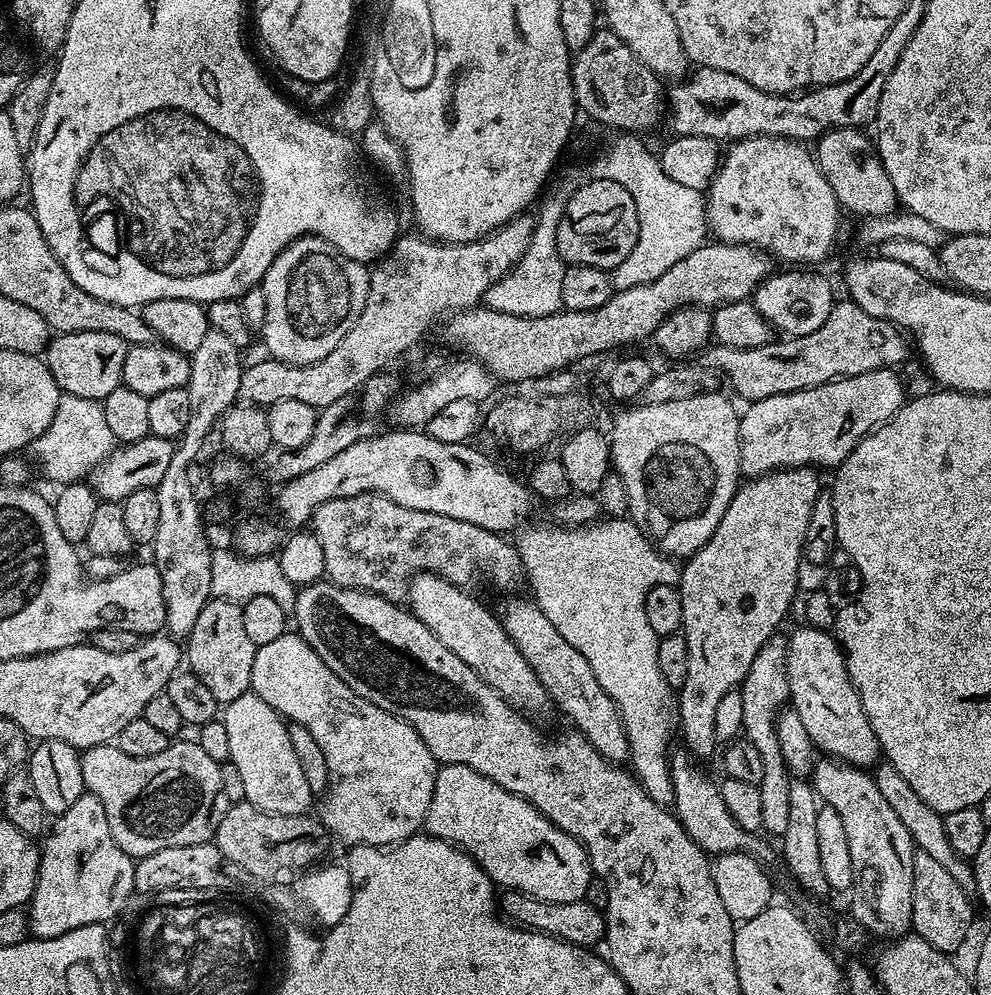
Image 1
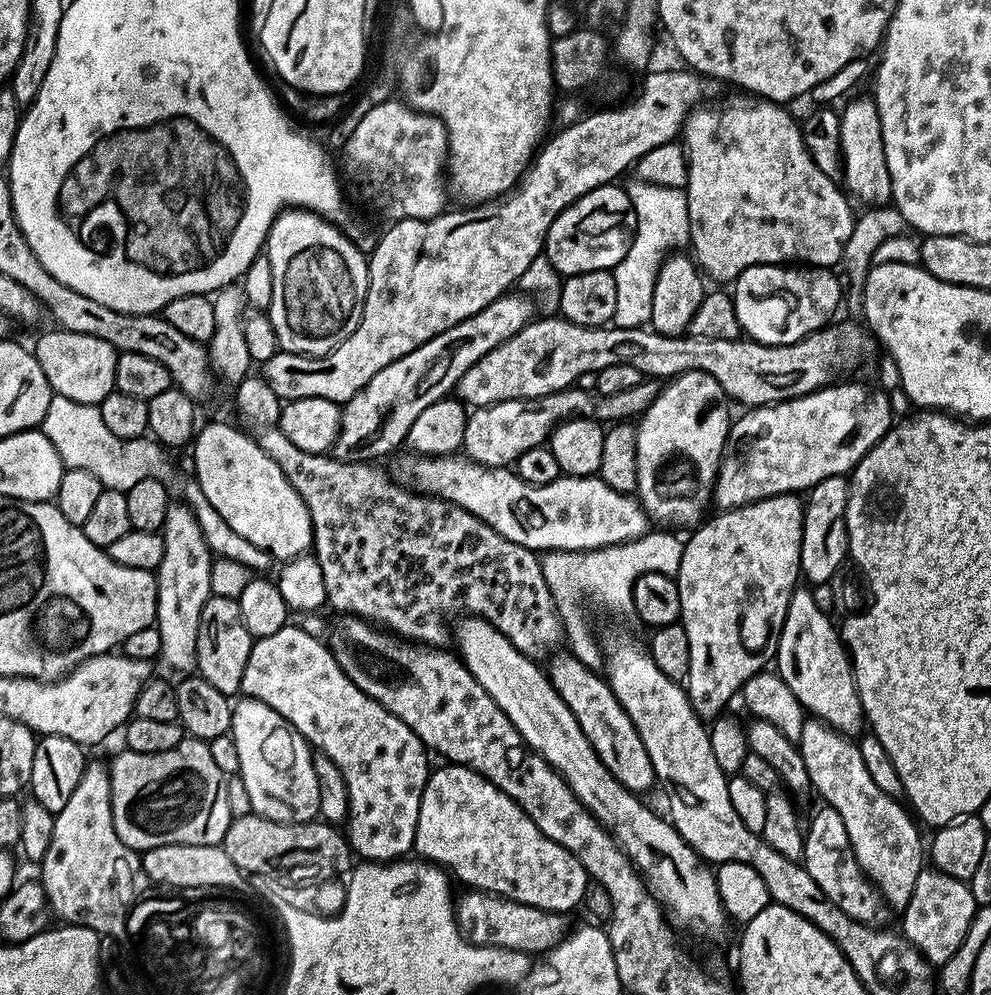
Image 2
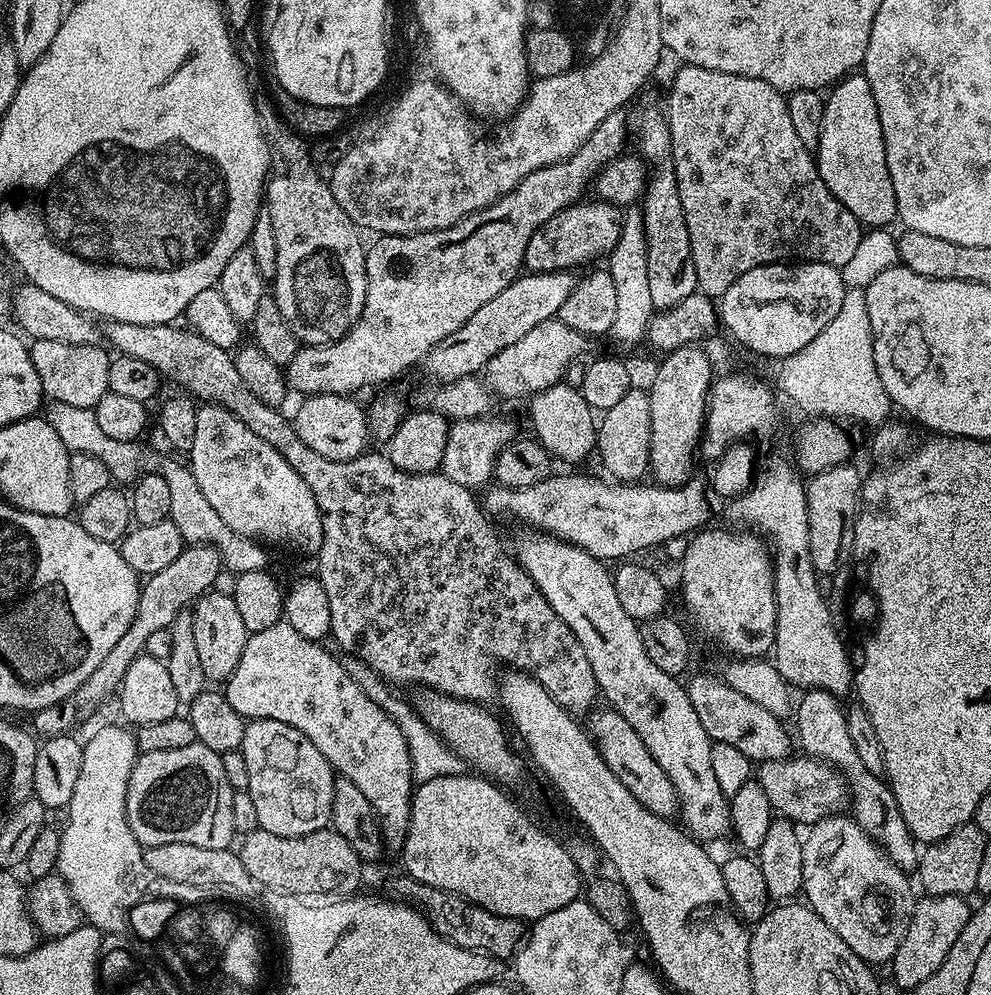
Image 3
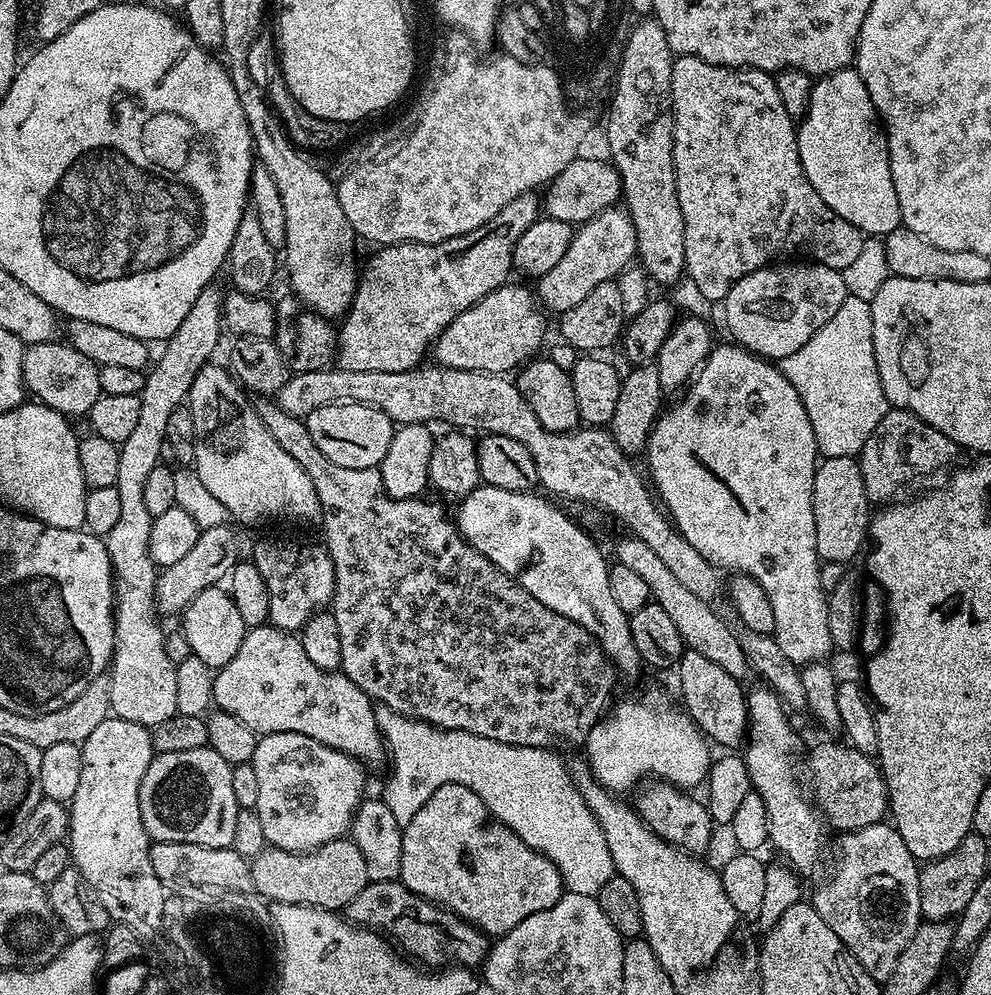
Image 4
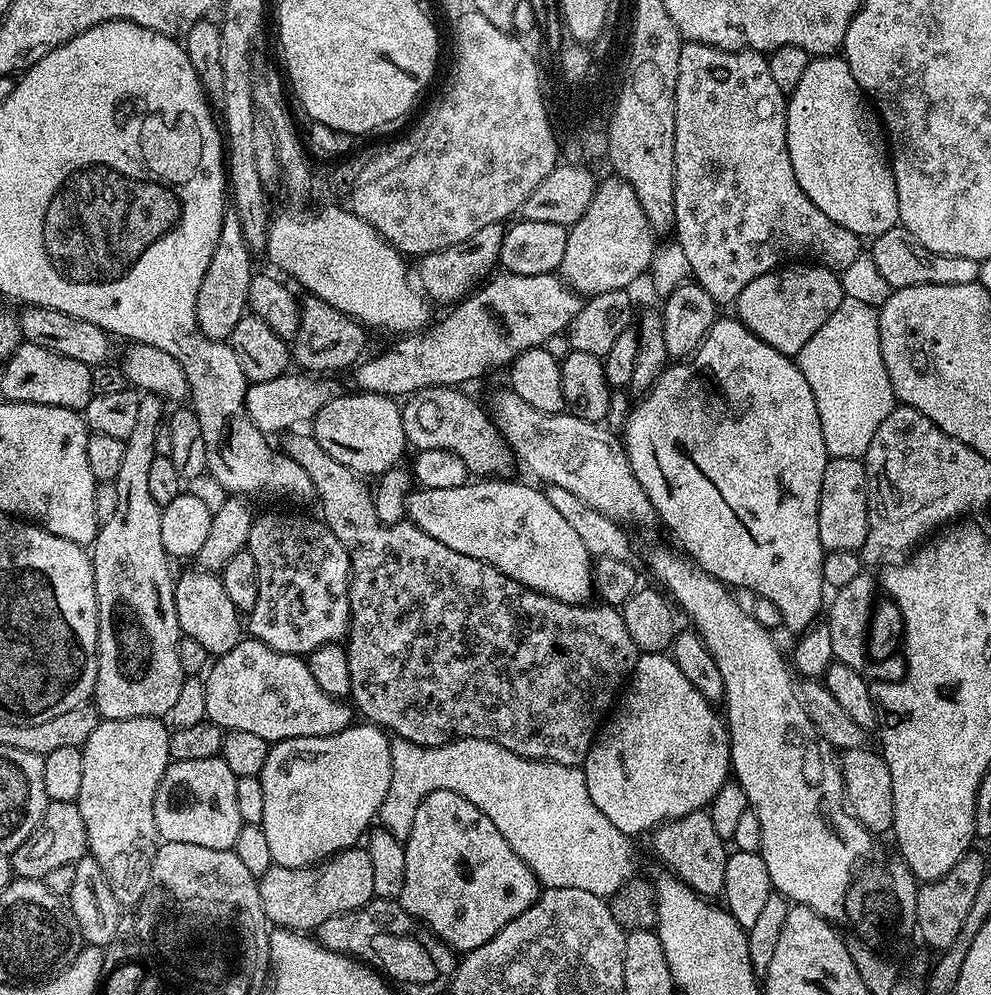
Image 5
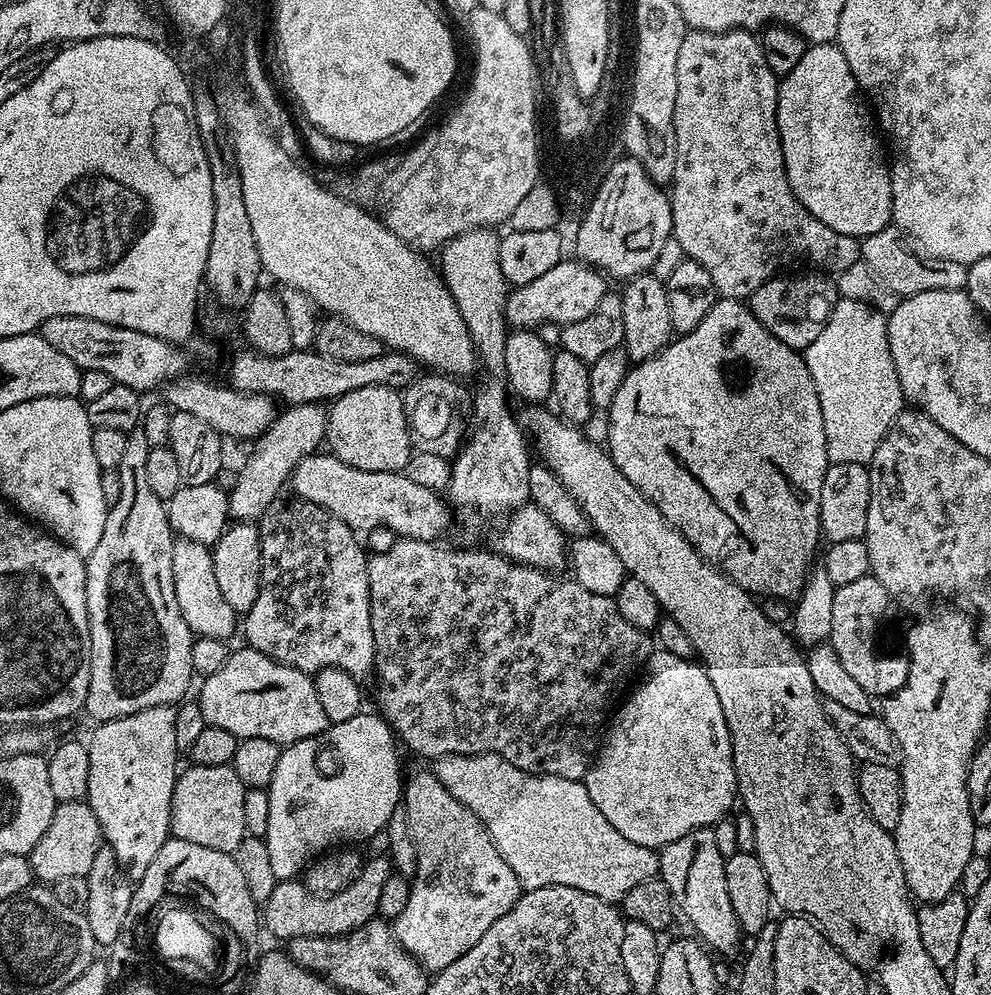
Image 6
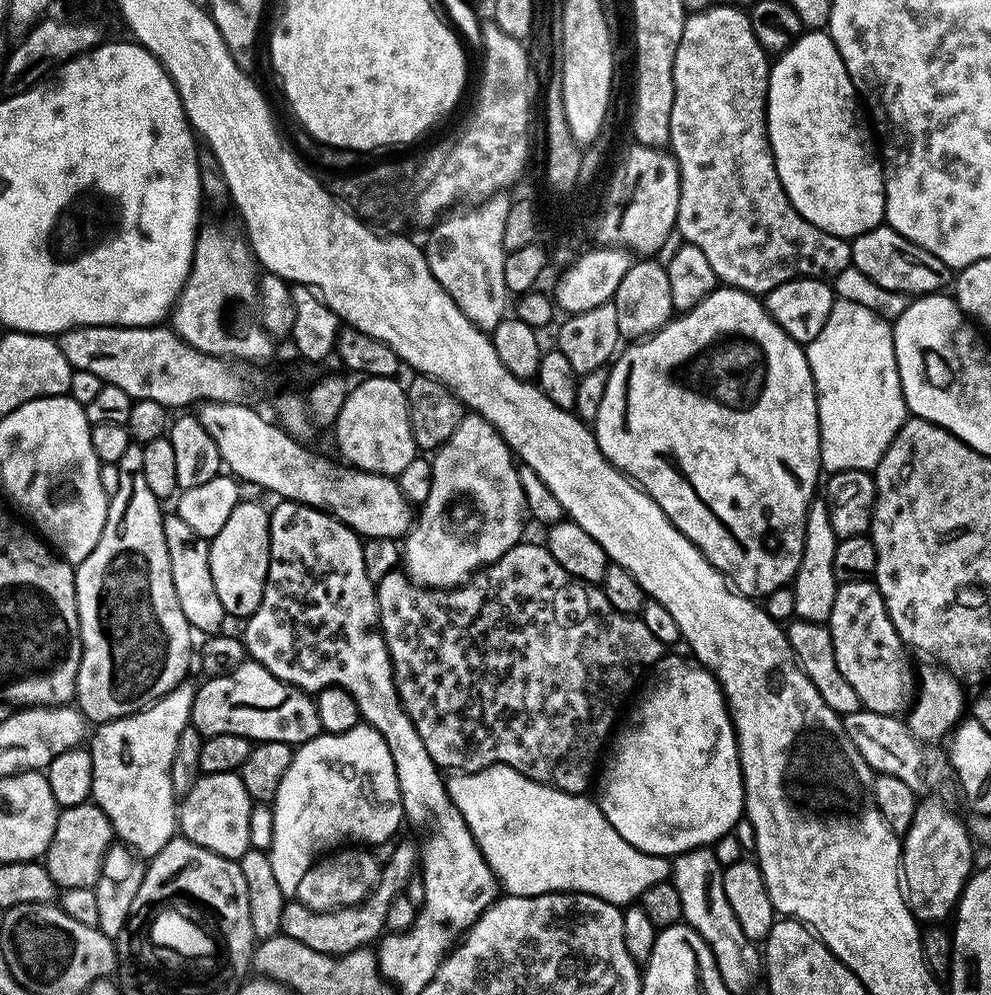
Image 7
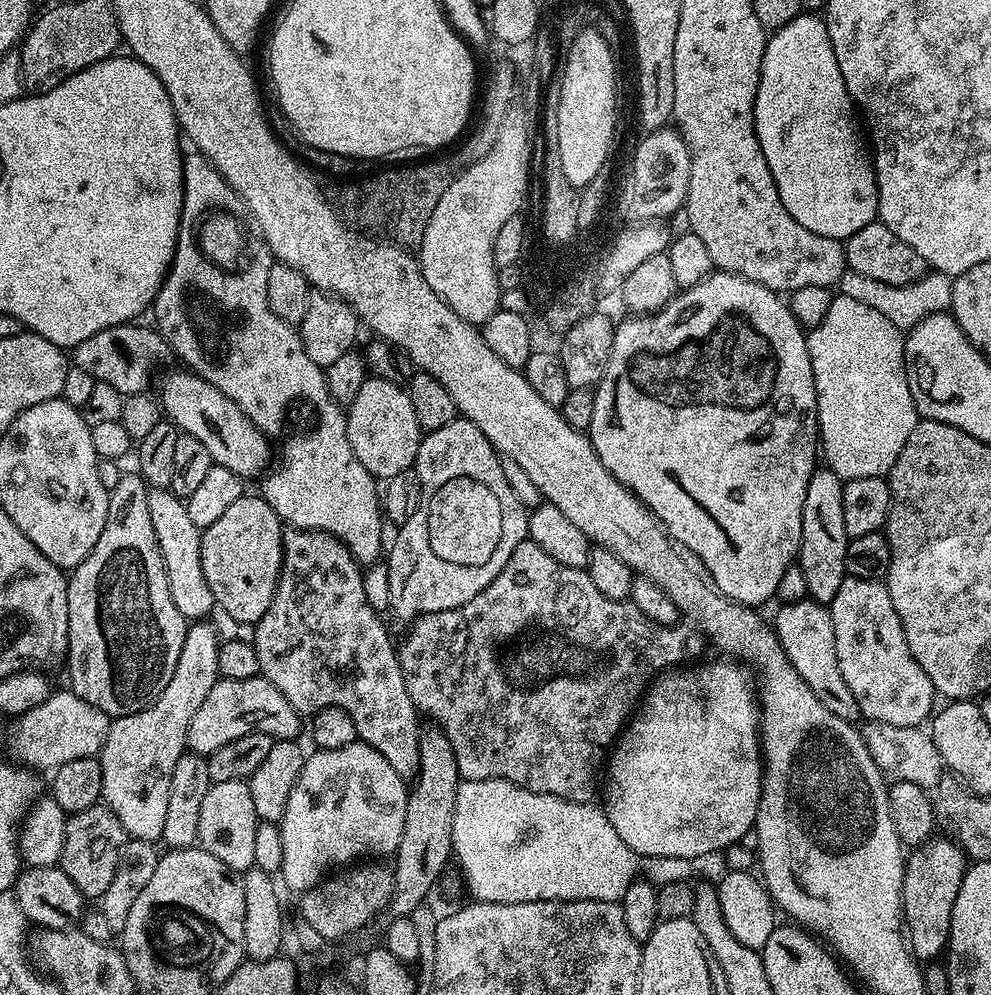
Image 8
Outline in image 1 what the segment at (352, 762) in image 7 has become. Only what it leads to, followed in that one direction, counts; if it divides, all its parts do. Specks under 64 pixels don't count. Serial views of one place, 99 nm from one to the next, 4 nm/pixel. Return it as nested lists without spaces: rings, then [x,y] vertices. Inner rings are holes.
[[[246,690],[242,694],[242,698],[234,698],[233,700],[227,701],[222,708],[222,721],[227,731],[227,739],[230,741],[230,752],[228,760],[234,766],[238,766],[238,774],[242,777],[242,790],[244,791],[244,800],[247,803],[258,806],[264,812],[273,812],[274,814],[282,814],[283,816],[303,816],[309,811],[308,808],[313,807],[314,794],[310,790],[310,782],[306,782],[306,774],[302,774],[302,766],[298,762],[298,754],[294,754],[294,745],[290,742],[290,734],[288,733],[288,724],[286,723],[283,716],[272,708],[266,702],[262,702],[262,698],[258,698],[256,693],[251,690]]]

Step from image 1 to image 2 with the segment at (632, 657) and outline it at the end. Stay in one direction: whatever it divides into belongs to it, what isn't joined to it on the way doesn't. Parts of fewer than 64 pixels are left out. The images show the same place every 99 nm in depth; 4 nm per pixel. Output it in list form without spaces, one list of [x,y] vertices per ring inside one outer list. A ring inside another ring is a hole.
[[[649,530],[637,540],[625,544],[615,544],[605,548],[595,548],[589,552],[545,552],[540,565],[550,586],[550,594],[556,603],[560,621],[564,623],[564,635],[567,647],[572,655],[582,661],[587,668],[599,669],[602,664],[602,644],[592,633],[580,604],[589,600],[600,608],[620,616],[632,612],[632,591],[634,582],[642,574],[657,572],[675,577],[678,566],[682,566],[684,540],[672,530]],[[569,644],[569,645],[568,645]]]

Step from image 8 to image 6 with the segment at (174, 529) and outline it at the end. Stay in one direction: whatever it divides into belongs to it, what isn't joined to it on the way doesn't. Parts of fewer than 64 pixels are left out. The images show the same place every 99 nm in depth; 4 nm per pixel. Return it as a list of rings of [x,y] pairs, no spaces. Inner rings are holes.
[[[183,538],[177,539],[172,546],[172,569],[174,570],[174,598],[178,598],[182,618],[193,637],[205,636],[206,638],[227,641],[228,636],[234,635],[235,632],[237,635],[238,613],[230,606],[226,606],[226,598],[220,596],[218,578],[212,573],[212,548],[202,542],[190,542]]]

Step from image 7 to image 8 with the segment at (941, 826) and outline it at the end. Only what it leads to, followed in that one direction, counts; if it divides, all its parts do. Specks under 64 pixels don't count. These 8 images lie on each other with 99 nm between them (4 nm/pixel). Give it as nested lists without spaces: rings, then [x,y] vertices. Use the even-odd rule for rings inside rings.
[[[929,838],[907,857],[904,865],[902,928],[917,961],[932,962],[947,949],[954,902],[966,871],[966,857],[951,838]]]

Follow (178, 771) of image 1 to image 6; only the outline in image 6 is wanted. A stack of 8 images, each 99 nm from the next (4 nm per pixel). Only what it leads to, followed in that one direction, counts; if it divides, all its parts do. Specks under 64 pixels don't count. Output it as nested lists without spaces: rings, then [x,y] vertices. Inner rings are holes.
[[[192,764],[176,777],[170,802],[171,835],[177,840],[208,846],[211,850],[234,854],[245,833],[243,822],[244,783],[234,774],[231,764],[198,766]]]

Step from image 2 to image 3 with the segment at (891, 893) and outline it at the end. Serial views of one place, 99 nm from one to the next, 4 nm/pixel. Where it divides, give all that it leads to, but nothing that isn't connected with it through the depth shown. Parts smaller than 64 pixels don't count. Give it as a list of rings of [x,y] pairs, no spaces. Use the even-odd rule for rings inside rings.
[[[809,688],[804,696],[795,701],[794,736],[805,753],[823,760],[831,768],[835,768],[848,782],[850,789],[850,812],[855,822],[874,843],[883,848],[884,853],[896,863],[897,867],[912,870],[917,867],[918,841],[910,834],[906,826],[906,818],[902,818],[902,810],[898,810],[898,802],[891,788],[881,777],[870,774],[866,766],[862,766],[862,758],[858,758],[854,741],[850,738],[850,726],[846,722],[846,708],[831,692],[823,692],[820,688]]]

